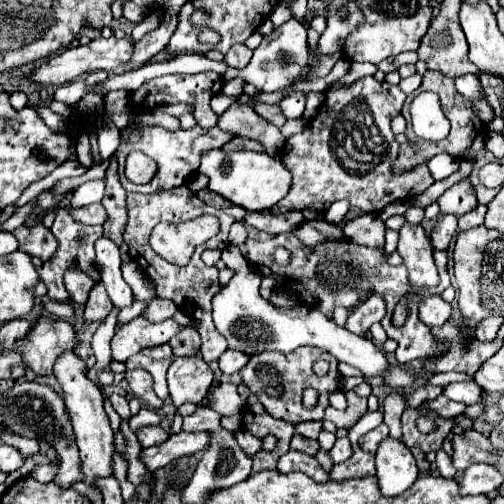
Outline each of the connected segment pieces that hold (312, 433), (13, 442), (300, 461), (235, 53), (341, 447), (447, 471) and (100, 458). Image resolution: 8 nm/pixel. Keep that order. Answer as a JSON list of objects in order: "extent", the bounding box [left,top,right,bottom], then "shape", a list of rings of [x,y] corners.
[{"extent":[296,420,322,438],"shape":[[[308,420],[308,422],[296,424],[296,432],[306,436],[306,438],[318,438],[320,430],[322,430],[322,422],[320,420]]]},{"extent":[2,434,40,460],"shape":[[[4,434],[2,440],[4,440],[6,444],[10,444],[10,446],[14,446],[14,448],[20,452],[20,456],[22,456],[24,460],[32,458],[34,454],[40,454],[40,446],[38,446],[36,440],[22,438],[22,436],[16,436],[16,434]]]},{"extent":[278,450,330,482],"shape":[[[290,450],[290,452],[286,452],[286,454],[280,458],[278,470],[280,470],[282,474],[304,472],[304,474],[308,474],[312,480],[316,480],[316,482],[328,482],[328,480],[330,480],[328,472],[322,468],[322,464],[320,464],[314,456],[308,456],[308,454],[296,452],[296,450]]]},{"extent":[224,44,252,68],"shape":[[[234,44],[226,56],[224,56],[224,62],[232,68],[244,68],[248,64],[248,60],[252,58],[252,50],[246,46],[246,44]]]},{"extent":[328,436,352,462],"shape":[[[346,436],[336,438],[332,450],[328,450],[328,456],[332,458],[332,462],[344,462],[344,460],[348,460],[350,454],[352,454],[352,448],[350,448],[350,440]]]},{"extent":[436,450,458,478],"shape":[[[438,450],[436,454],[436,464],[438,464],[438,470],[444,478],[456,478],[458,476],[458,470],[452,466],[450,462],[450,456],[444,452],[444,450]]]},{"extent":[54,352,114,490],"shape":[[[66,352],[58,358],[54,366],[54,376],[58,378],[62,390],[64,390],[64,402],[72,416],[72,426],[76,434],[76,444],[80,448],[80,460],[82,460],[82,474],[84,484],[98,490],[96,480],[110,478],[112,476],[112,462],[114,462],[114,432],[110,428],[110,420],[104,412],[104,398],[98,386],[86,376],[86,366],[74,352]]]}]

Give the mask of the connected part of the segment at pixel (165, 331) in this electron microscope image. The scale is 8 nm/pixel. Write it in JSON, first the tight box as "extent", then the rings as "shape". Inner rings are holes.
{"extent":[112,314,180,362],"shape":[[[144,314],[122,324],[112,338],[112,358],[118,362],[126,362],[130,356],[138,354],[146,346],[166,344],[176,332],[180,332],[180,324],[174,320],[164,320],[160,324],[146,320]]]}

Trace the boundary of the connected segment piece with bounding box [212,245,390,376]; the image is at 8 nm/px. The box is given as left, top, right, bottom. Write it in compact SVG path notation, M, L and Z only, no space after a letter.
M227 246L221 254L221 259L227 267L232 267L234 276L212 298L212 306L216 330L228 340L228 348L254 356L266 350L278 350L288 354L300 346L316 346L334 354L340 362L358 368L364 376L382 376L390 368L390 362L386 360L384 352L370 338L352 334L350 330L338 326L334 320L326 318L316 308L308 304L296 308L278 308L272 302L264 300L260 296L262 274L256 266L248 264L237 246Z

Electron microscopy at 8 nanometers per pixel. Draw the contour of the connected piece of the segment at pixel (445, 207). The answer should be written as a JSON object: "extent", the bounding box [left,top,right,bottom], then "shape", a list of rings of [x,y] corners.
{"extent":[438,180,478,216],"shape":[[[462,180],[462,182],[454,184],[452,188],[448,188],[438,198],[438,204],[440,204],[442,214],[454,214],[454,216],[462,216],[464,212],[470,212],[472,208],[478,206],[470,180]]]}

